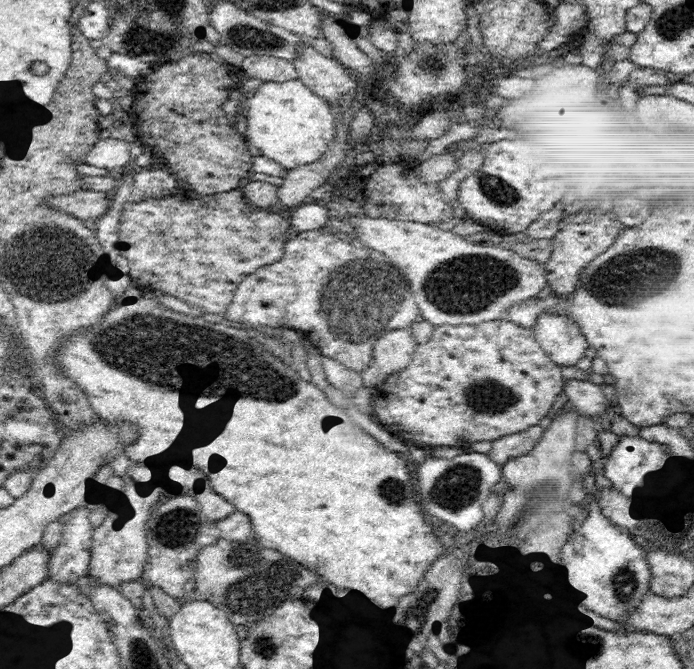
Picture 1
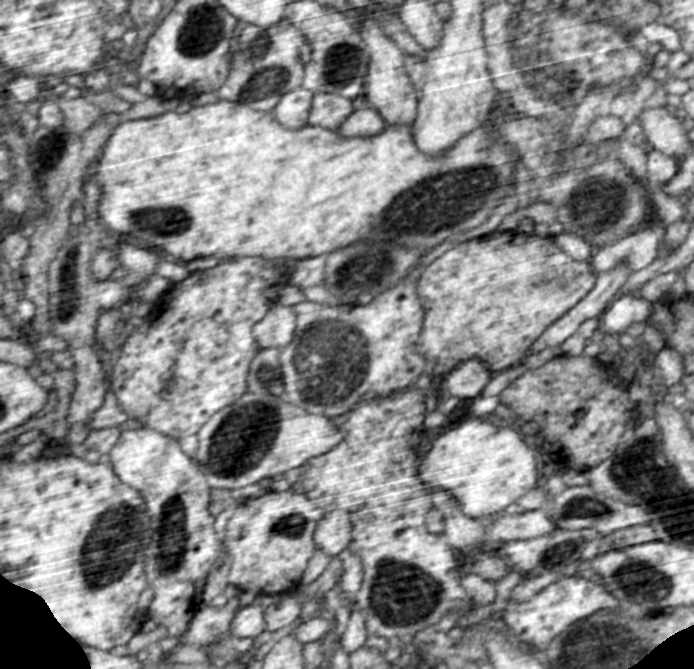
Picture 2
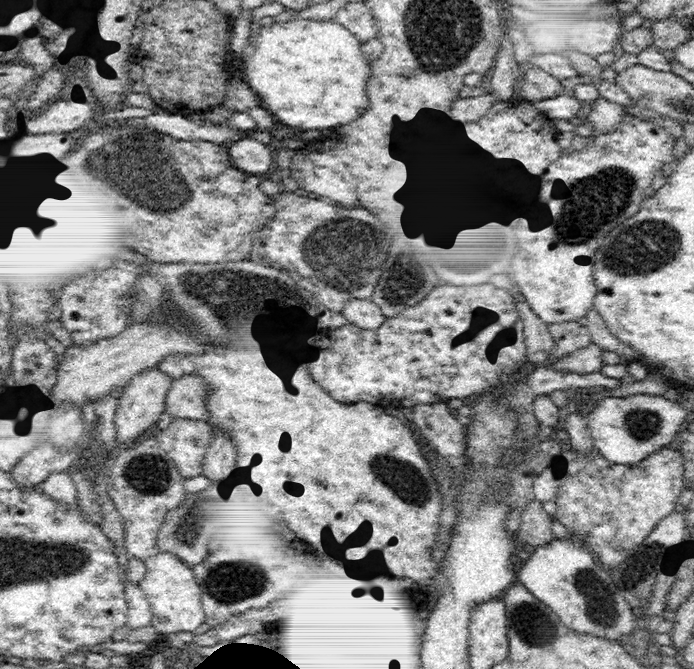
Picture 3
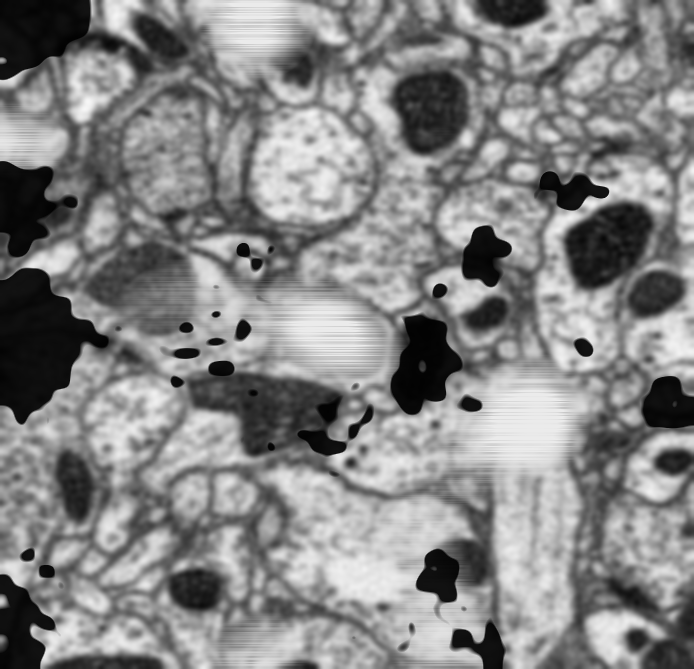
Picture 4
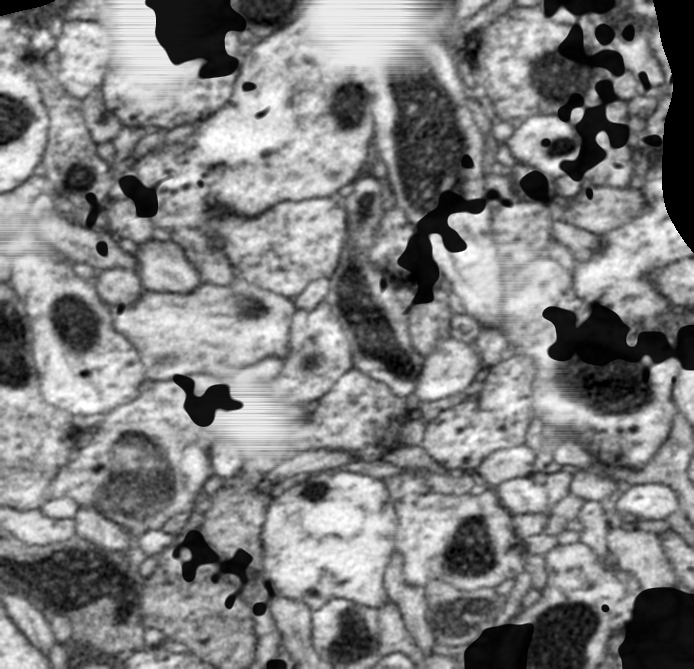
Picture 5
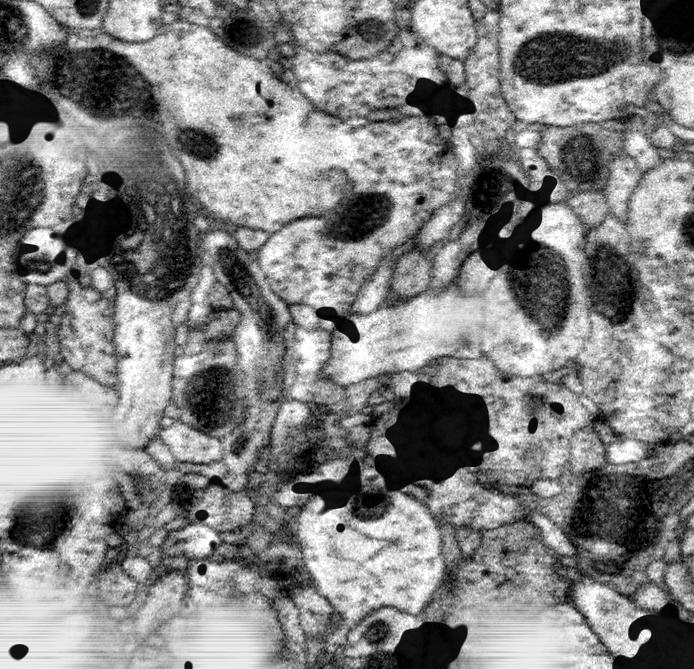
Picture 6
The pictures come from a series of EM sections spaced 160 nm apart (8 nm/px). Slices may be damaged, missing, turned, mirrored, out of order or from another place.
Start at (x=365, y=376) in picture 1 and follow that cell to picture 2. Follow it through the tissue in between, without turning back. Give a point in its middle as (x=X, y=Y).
(x=274, y=330)

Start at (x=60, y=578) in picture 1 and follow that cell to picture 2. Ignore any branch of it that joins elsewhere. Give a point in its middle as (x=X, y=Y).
(x=417, y=13)

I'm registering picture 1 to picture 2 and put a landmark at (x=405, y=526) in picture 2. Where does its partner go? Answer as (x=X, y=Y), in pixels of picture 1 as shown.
(x=393, y=118)

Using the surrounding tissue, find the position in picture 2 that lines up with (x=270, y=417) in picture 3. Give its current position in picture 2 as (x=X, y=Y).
(x=285, y=184)

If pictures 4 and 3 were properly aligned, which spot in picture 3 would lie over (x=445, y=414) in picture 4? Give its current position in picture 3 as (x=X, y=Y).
(x=418, y=337)

